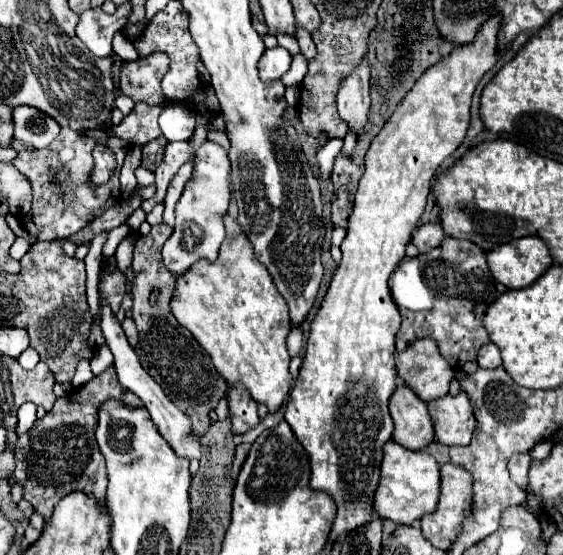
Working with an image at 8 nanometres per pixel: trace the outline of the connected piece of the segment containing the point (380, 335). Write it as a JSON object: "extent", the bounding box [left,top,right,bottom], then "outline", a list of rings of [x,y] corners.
{"extent":[285,16,501,538],"outline":[[[491,16],[473,42],[455,46],[451,54],[431,66],[409,90],[403,102],[393,112],[393,118],[385,122],[383,130],[373,138],[365,156],[365,174],[359,180],[359,188],[349,216],[347,236],[341,244],[343,260],[331,280],[327,296],[311,324],[303,364],[299,378],[289,394],[285,420],[293,428],[297,440],[311,460],[311,488],[323,490],[333,496],[337,504],[337,516],[333,522],[331,538],[343,532],[367,524],[373,514],[373,496],[379,482],[379,466],[383,458],[383,444],[391,438],[393,420],[387,404],[395,392],[395,334],[401,326],[401,314],[389,292],[389,276],[405,256],[405,248],[413,230],[425,210],[427,196],[431,192],[431,180],[439,164],[453,154],[465,138],[469,128],[471,96],[487,70],[497,62],[497,32],[501,16]]]}

